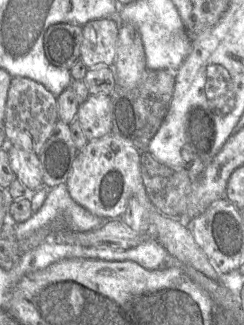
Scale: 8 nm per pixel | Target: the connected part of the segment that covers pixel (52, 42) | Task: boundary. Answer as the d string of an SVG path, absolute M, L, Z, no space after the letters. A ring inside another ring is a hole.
M75 23L51 25L44 34L44 50L48 61L70 70L80 59L82 26Z

